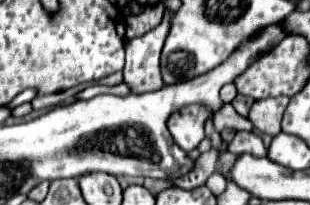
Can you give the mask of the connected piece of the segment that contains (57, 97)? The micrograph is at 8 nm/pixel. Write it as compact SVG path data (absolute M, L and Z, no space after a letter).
M86 84L80 86L80 88L70 88L70 90L60 92L60 94L48 94L48 96L34 98L34 100L32 100L32 108L34 108L34 110L40 110L40 108L50 108L50 106L66 104L66 102L68 102L68 100L70 100L78 90L82 90L82 88L86 88Z

